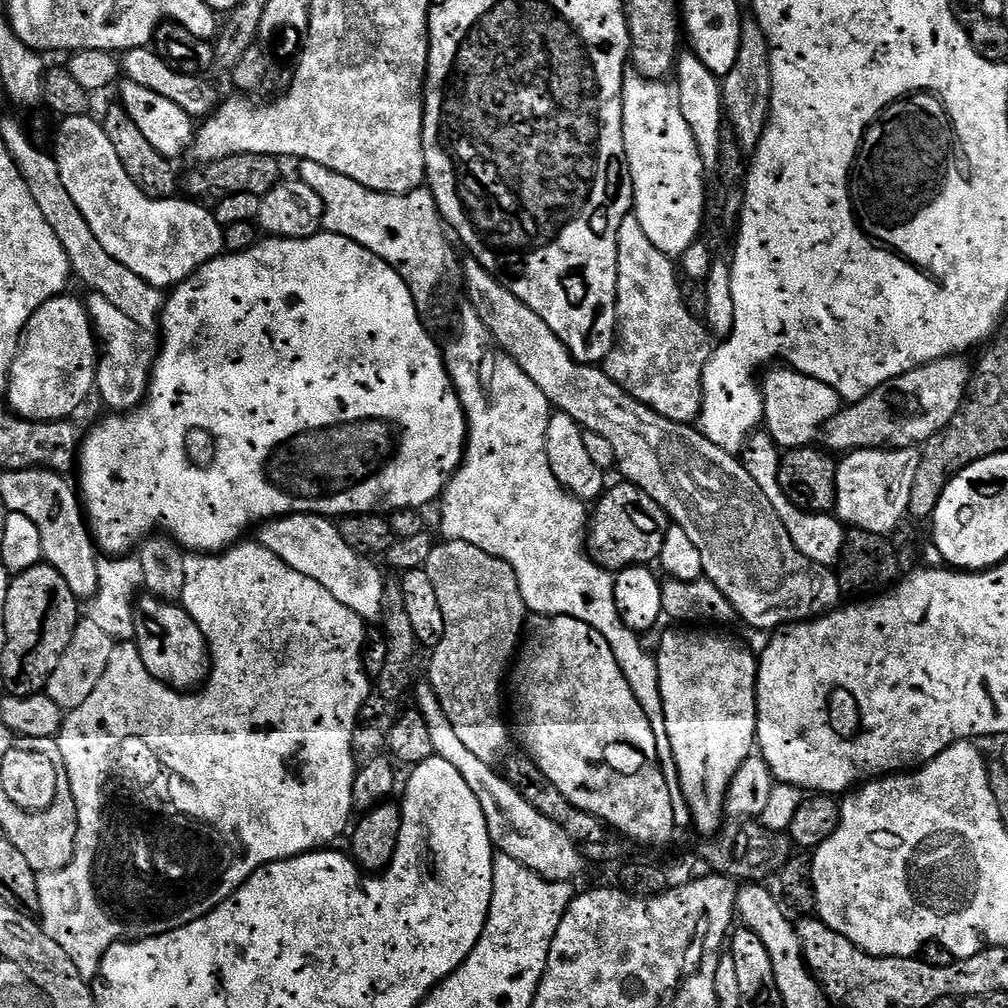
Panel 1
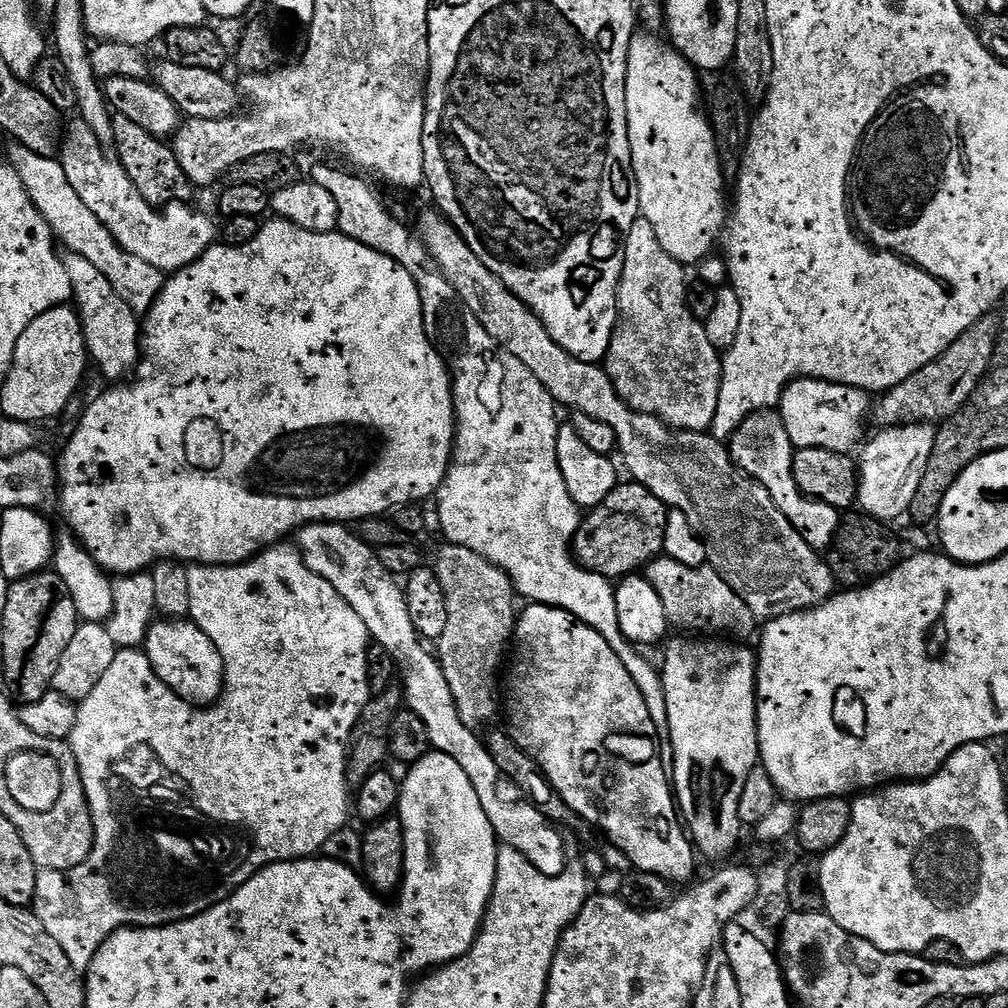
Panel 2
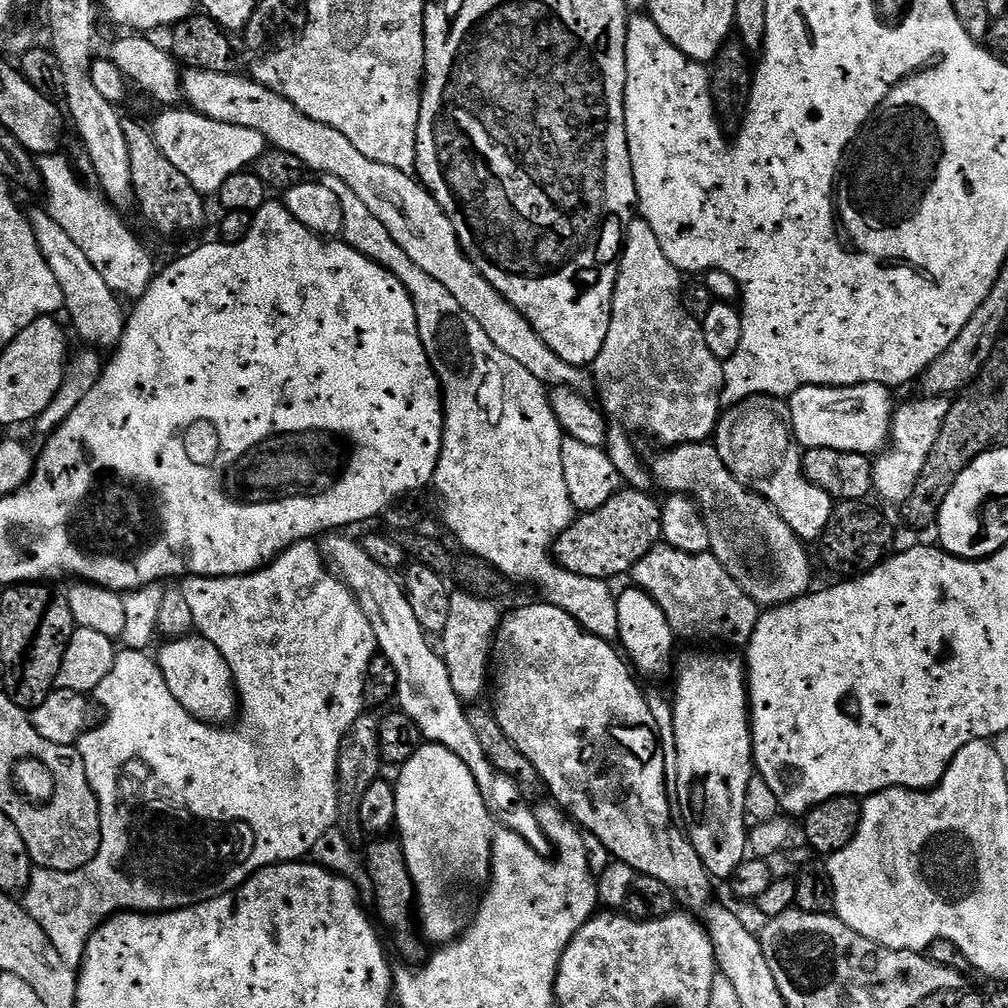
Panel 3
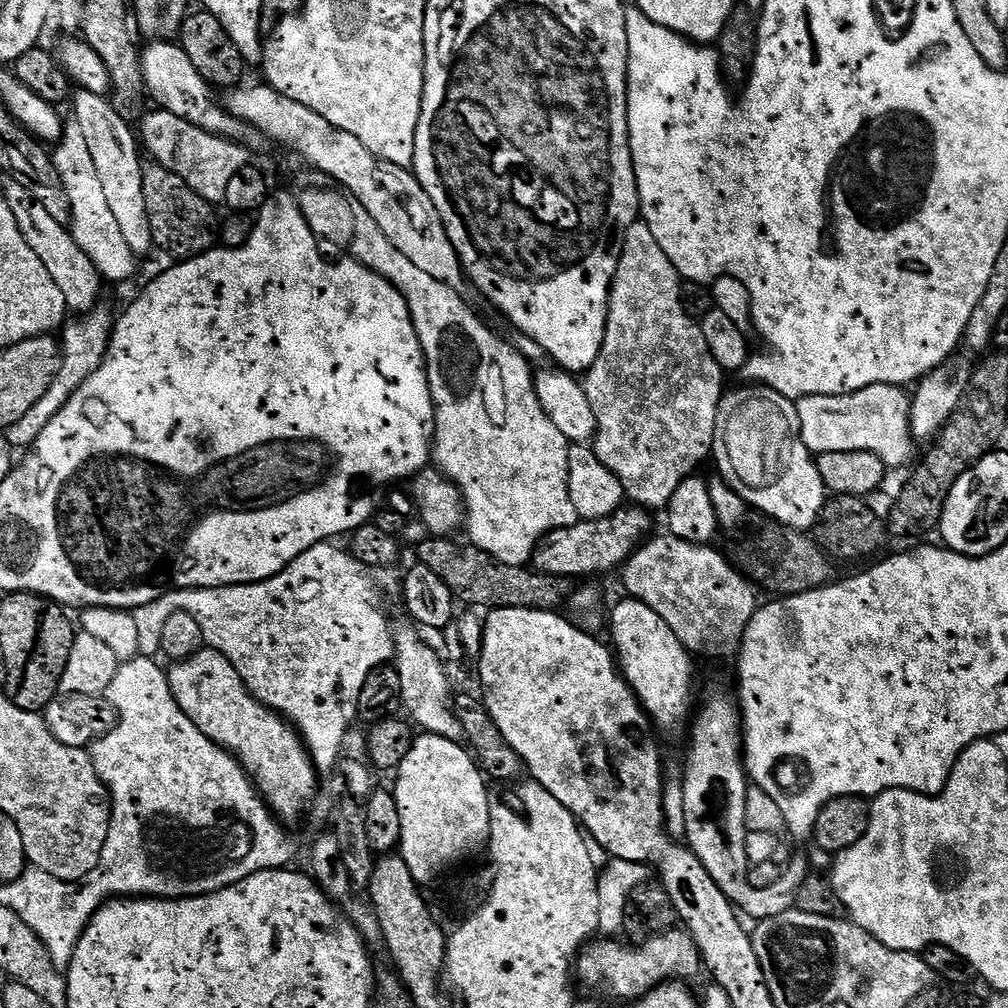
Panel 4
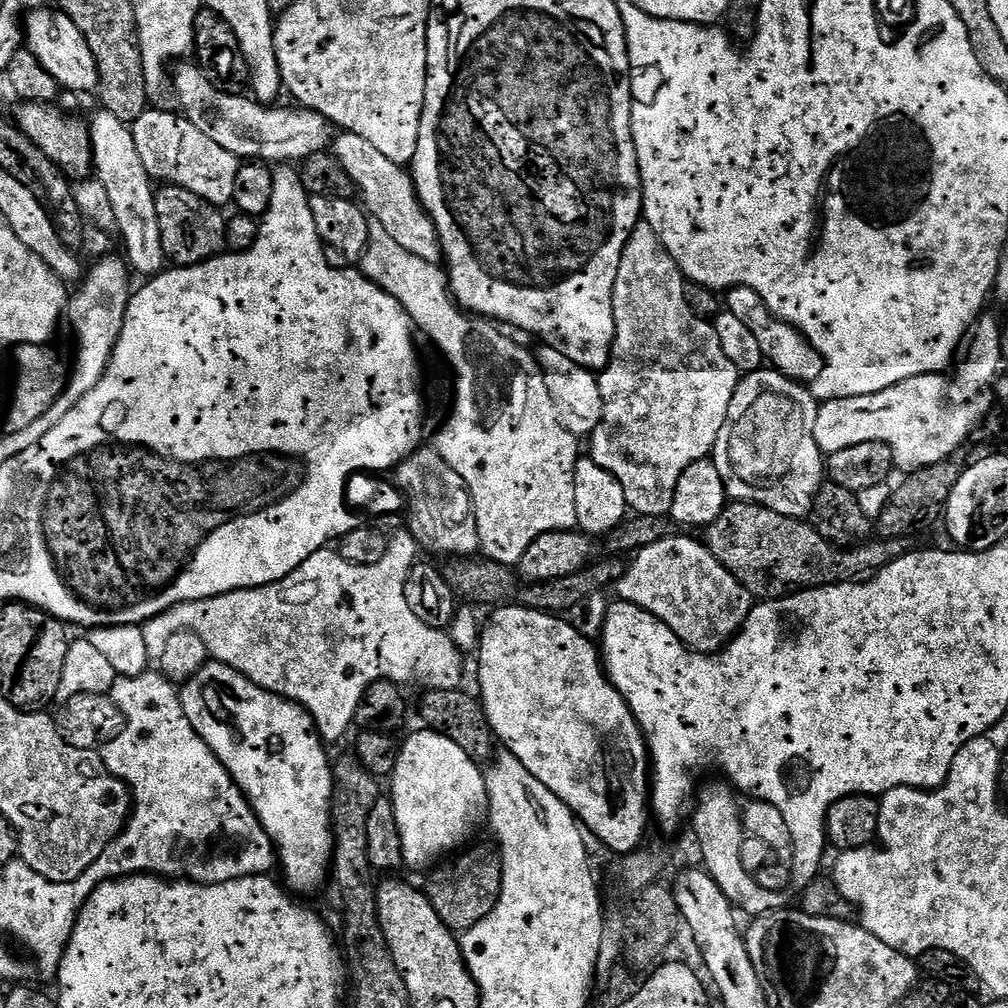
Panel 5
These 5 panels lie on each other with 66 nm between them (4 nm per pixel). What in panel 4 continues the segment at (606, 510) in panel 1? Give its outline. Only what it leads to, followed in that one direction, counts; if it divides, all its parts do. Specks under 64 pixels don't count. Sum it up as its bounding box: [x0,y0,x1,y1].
[530,506,652,576]

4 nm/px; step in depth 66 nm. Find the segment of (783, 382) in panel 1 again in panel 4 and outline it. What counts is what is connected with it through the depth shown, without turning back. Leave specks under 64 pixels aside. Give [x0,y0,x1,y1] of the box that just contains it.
[797,384,912,469]

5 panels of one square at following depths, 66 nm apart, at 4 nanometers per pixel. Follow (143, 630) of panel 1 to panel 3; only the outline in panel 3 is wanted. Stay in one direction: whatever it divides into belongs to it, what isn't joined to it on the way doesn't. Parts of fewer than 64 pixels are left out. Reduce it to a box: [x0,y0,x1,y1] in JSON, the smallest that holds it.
[158,634,238,726]

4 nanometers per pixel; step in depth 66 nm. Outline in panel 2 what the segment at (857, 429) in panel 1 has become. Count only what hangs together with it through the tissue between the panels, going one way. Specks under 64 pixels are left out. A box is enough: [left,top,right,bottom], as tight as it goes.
[874,314,1002,428]

